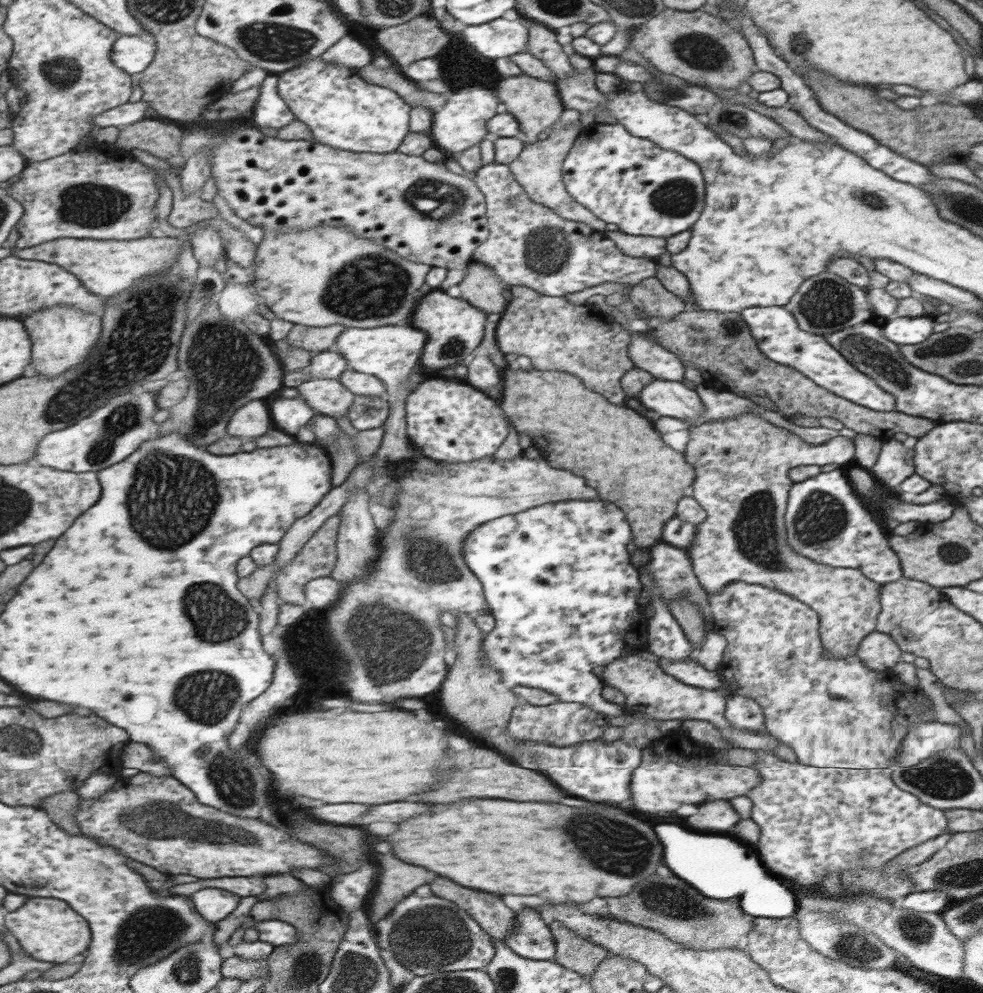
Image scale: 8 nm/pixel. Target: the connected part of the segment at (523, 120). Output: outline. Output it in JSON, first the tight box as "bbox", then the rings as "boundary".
{"bbox":[499,75,563,145],"boundary":[[[517,75],[503,77],[505,80],[499,82],[499,100],[503,100],[505,112],[512,114],[518,122],[521,140],[523,145],[528,145],[537,141],[537,134],[545,131],[553,126],[559,118],[563,109],[562,100],[558,95],[558,90],[555,85],[550,82],[545,82],[527,75]]]}

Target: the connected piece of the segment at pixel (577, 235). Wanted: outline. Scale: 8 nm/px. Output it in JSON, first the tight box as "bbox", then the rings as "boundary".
{"bbox":[472,162,658,297],"boundary":[[[491,162],[481,165],[473,175],[475,184],[485,194],[489,236],[474,251],[472,262],[492,268],[507,287],[521,285],[545,296],[563,297],[565,294],[579,292],[583,288],[591,288],[603,282],[633,286],[654,276],[658,265],[655,261],[645,257],[627,256],[614,241],[604,236],[603,232],[591,229],[579,221],[564,219],[552,208],[532,201],[522,185],[513,178],[508,165]]]}

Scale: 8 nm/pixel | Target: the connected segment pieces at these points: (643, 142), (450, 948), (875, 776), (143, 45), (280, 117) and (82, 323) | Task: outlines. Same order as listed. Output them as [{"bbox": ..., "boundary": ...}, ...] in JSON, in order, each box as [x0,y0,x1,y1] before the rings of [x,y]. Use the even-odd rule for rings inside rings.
[{"bbox":[562,123,705,239],"boundary":[[[591,123],[579,133],[579,136],[573,141],[569,152],[564,156],[562,162],[562,181],[566,188],[567,194],[574,198],[574,201],[590,210],[599,220],[609,224],[616,224],[617,231],[631,236],[655,236],[655,238],[667,239],[671,235],[684,232],[694,226],[701,210],[705,207],[705,178],[702,176],[701,168],[695,161],[687,160],[679,153],[673,152],[671,149],[663,149],[656,145],[654,141],[645,138],[631,136],[631,133],[620,124],[602,125],[601,123]]]},{"bbox":[373,892,494,975],"boundary":[[[410,892],[403,897],[395,910],[389,913],[379,923],[373,925],[373,931],[378,940],[378,946],[393,954],[393,957],[407,968],[413,975],[431,975],[437,972],[454,972],[465,970],[483,970],[494,957],[494,942],[479,925],[467,916],[467,912],[457,908],[453,902],[437,896],[417,896]]]},{"bbox":[746,750,946,890],"boundary":[[[767,750],[751,752],[756,762],[749,767],[760,772],[760,784],[746,794],[752,802],[749,818],[761,829],[757,852],[771,872],[791,878],[795,886],[809,886],[809,890],[820,888],[827,872],[835,872],[840,878],[843,871],[854,873],[863,867],[878,867],[908,848],[946,832],[942,809],[923,804],[914,794],[900,789],[890,776],[891,768],[815,767],[787,763]]]},{"bbox":[114,33,157,74],"boundary":[[[148,33],[148,36],[121,35],[114,44],[114,65],[129,74],[139,74],[153,62],[157,49],[153,34]]]},{"bbox":[250,74,295,130],"boundary":[[[270,74],[261,85],[261,95],[253,108],[253,116],[250,122],[261,128],[273,128],[281,130],[289,126],[295,119],[295,113],[288,102],[279,95],[279,74]]]},{"bbox":[21,305,102,380],"boundary":[[[67,305],[49,307],[21,320],[27,324],[27,330],[35,342],[33,366],[39,374],[48,376],[49,380],[85,363],[85,358],[89,358],[102,336],[102,318],[99,315]]]}]

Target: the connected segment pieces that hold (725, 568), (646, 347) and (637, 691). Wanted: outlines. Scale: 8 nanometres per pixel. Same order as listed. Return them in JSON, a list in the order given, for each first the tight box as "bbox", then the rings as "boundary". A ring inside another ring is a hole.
[{"bbox":[685,412,881,660],"boundary":[[[744,412],[692,427],[689,430],[685,456],[687,460],[691,460],[691,467],[695,469],[691,498],[706,512],[706,517],[696,525],[696,533],[686,552],[692,562],[693,575],[706,594],[716,594],[718,589],[734,581],[761,584],[783,594],[793,592],[791,595],[794,598],[816,612],[824,657],[827,660],[834,660],[835,657],[845,659],[855,652],[861,640],[876,626],[881,607],[880,584],[863,577],[853,568],[821,566],[795,552],[787,542],[784,522],[790,487],[793,486],[789,477],[790,470],[799,466],[851,465],[854,459],[854,442],[837,436],[824,444],[807,444],[801,437],[791,433],[788,426],[777,426],[761,415]]]},{"bbox":[628,337,684,380],"boundary":[[[637,337],[635,344],[628,346],[628,352],[634,366],[645,370],[659,380],[675,380],[683,378],[684,366],[680,359],[661,345]]]},{"bbox":[603,654,733,728],"boundary":[[[636,654],[621,657],[613,664],[609,662],[603,668],[603,680],[603,685],[615,687],[625,695],[624,705],[637,706],[636,714],[641,713],[653,718],[664,717],[666,720],[706,720],[715,728],[733,727],[725,717],[725,698],[732,692],[723,690],[718,694],[716,691],[687,686],[663,672],[655,662]]]}]

